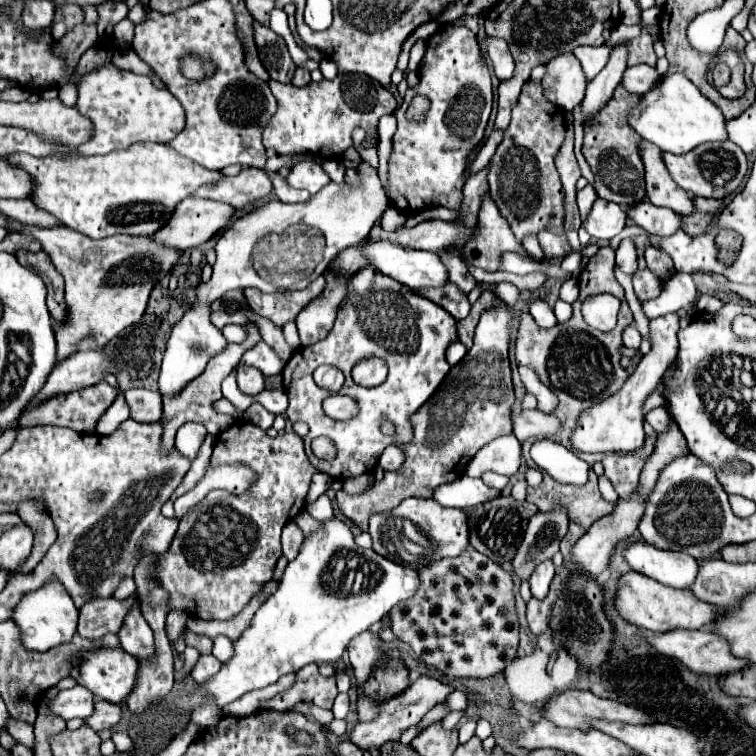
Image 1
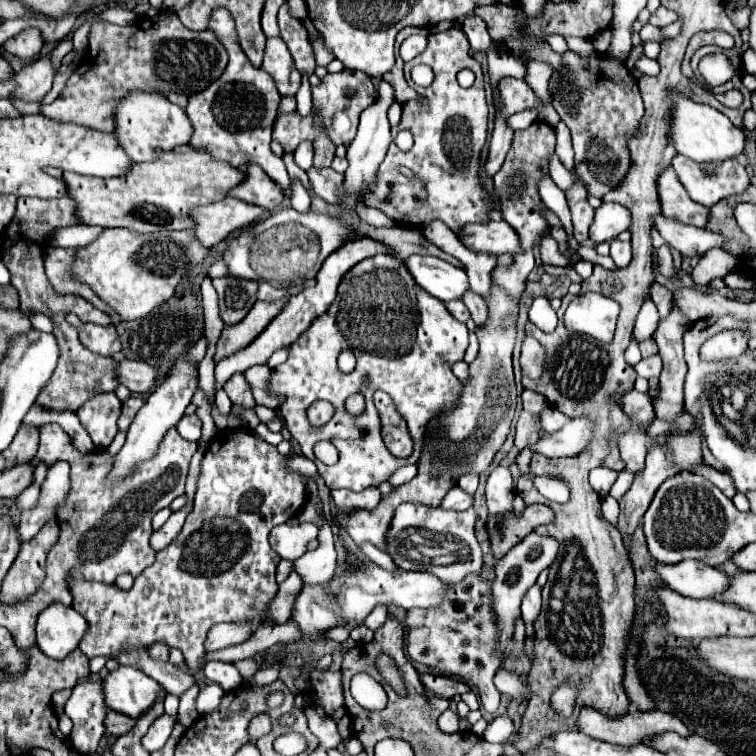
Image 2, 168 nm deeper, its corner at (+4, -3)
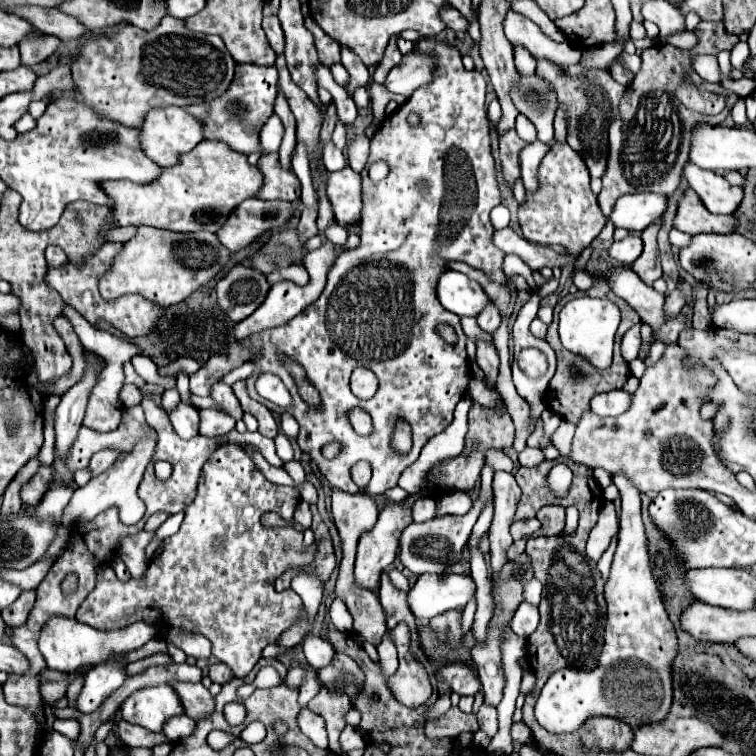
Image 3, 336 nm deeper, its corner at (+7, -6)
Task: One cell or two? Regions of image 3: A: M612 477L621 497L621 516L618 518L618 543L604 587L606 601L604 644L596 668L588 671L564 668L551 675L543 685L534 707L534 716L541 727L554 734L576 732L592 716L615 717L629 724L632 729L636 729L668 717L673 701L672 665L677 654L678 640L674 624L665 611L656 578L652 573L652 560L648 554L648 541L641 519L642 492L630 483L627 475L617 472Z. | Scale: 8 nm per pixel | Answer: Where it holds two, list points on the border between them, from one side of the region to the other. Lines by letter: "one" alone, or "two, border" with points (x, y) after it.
A: one

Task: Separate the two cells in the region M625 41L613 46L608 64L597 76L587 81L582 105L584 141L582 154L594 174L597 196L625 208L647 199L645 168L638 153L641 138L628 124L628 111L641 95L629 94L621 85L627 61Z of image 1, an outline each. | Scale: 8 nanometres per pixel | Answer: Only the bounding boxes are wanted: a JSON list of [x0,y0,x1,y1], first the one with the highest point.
[[582,41,627,125],[582,85,647,208]]

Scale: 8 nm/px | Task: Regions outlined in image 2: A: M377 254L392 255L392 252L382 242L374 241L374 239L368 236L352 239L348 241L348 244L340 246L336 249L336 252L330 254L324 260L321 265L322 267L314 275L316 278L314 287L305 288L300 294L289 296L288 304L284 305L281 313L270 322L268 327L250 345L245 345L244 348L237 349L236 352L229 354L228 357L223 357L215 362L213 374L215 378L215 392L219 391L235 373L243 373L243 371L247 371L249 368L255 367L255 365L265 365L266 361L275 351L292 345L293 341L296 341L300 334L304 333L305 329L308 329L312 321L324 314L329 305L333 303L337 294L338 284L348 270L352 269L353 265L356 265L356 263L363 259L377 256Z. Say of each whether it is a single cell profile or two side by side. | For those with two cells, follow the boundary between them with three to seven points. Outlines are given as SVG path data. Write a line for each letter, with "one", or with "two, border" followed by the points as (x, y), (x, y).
A: one

